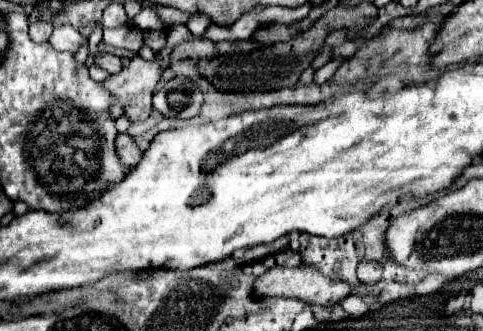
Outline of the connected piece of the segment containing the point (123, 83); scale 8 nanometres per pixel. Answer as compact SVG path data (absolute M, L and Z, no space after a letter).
M133 56L127 68L103 80L101 86L117 98L123 108L131 110L131 122L141 122L153 110L151 96L161 74L163 70L159 68L159 60L145 62L139 56Z

